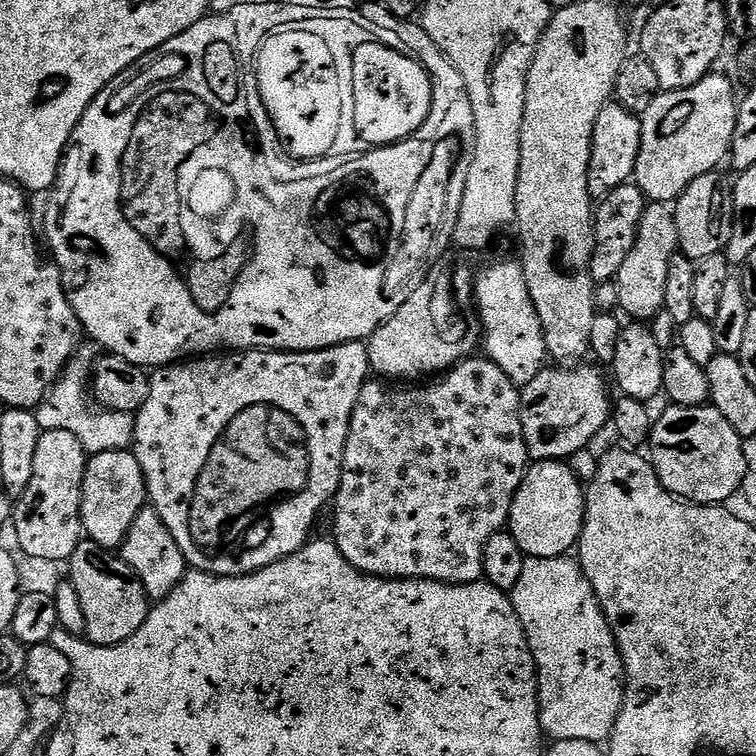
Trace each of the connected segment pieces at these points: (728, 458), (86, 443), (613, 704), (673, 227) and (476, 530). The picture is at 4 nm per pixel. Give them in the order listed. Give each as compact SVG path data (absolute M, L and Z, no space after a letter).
M668 406L661 416L655 417L650 441L650 459L656 477L673 496L690 504L724 506L732 495L744 486L744 476L748 472L745 441L718 414L718 410L702 406Z
M87 346L81 347L69 360L64 373L56 379L56 385L48 391L48 396L39 408L35 409L38 426L41 430L66 430L82 442L88 456L103 452L122 452L134 444L136 418L131 412L110 412L101 410L90 395L89 384L94 375L94 355Z
M571 555L555 556L554 558L527 557L522 566L522 575L518 577L518 586L512 588L510 595L512 597L512 605L522 622L522 630L526 634L532 657L536 663L536 692L540 696L540 727L543 735L552 742L577 740L578 742L603 745L611 737L618 714L624 705L624 663L620 657L620 648L616 645L610 622L598 602L594 586L586 578L584 571L580 569L579 559L573 558Z
M664 202L649 203L640 219L634 250L626 254L626 262L622 262L622 270L618 270L614 281L618 290L618 308L625 317L628 315L636 322L651 322L664 311L666 273L670 270L670 258L674 258L679 247L675 211Z
M476 359L461 360L447 374L423 386L396 387L380 378L369 379L362 386L354 414L350 418L340 488L334 501L336 517L332 520L333 534L331 533L338 550L355 571L364 572L367 576L382 576L386 580L441 580L444 584L474 584L483 577L482 554L486 550L486 542L490 542L496 532L505 531L514 494L528 472L530 457L526 438L522 434L521 389L493 360Z

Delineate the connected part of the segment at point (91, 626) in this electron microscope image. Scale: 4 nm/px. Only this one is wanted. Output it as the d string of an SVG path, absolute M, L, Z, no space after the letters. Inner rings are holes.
M87 538L81 539L72 555L70 567L72 567L70 581L74 590L77 591L86 618L84 636L88 641L103 648L114 646L118 642L126 642L126 638L133 636L144 625L150 611L150 601L146 590L140 579L130 570L128 563L120 559L113 549L98 546L93 540Z

